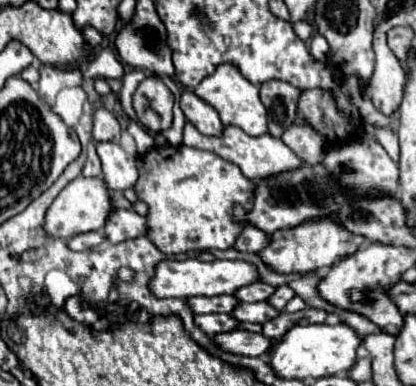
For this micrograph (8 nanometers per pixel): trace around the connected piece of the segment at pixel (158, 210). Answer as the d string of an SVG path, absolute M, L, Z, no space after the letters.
M163 146L151 148L137 158L139 180L135 192L139 200L149 206L147 226L149 240L167 256L191 252L191 250L227 250L233 248L239 234L249 224L239 224L233 218L233 206L239 204L251 210L251 196L255 196L255 184L243 176L243 172L217 156L189 146Z

